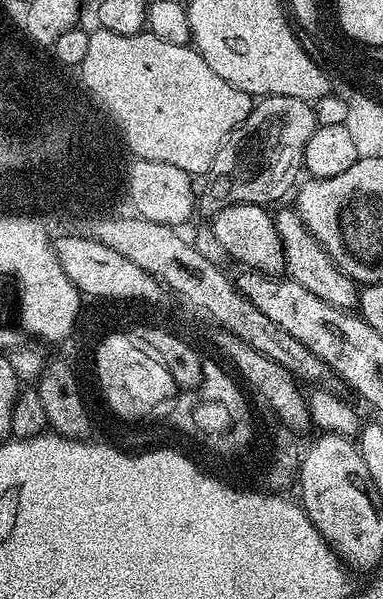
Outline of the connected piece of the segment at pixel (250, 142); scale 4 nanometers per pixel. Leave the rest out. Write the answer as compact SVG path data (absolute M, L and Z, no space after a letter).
M286 95L263 96L260 99L257 99L253 103L252 110L250 114L247 115L247 118L223 139L222 144L218 148L218 153L214 156L214 161L211 162L211 168L203 181L203 183L205 182L204 188L203 190L200 190L197 199L197 213L199 215L201 213L206 220L210 220L213 216L216 216L218 210L225 209L226 206L234 204L258 204L262 206L272 206L272 203L282 199L287 193L289 195L293 191L295 184L299 181L298 174L301 175L301 172L303 171L306 143L310 140L310 135L313 134L317 126L315 107L307 100L287 97Z

